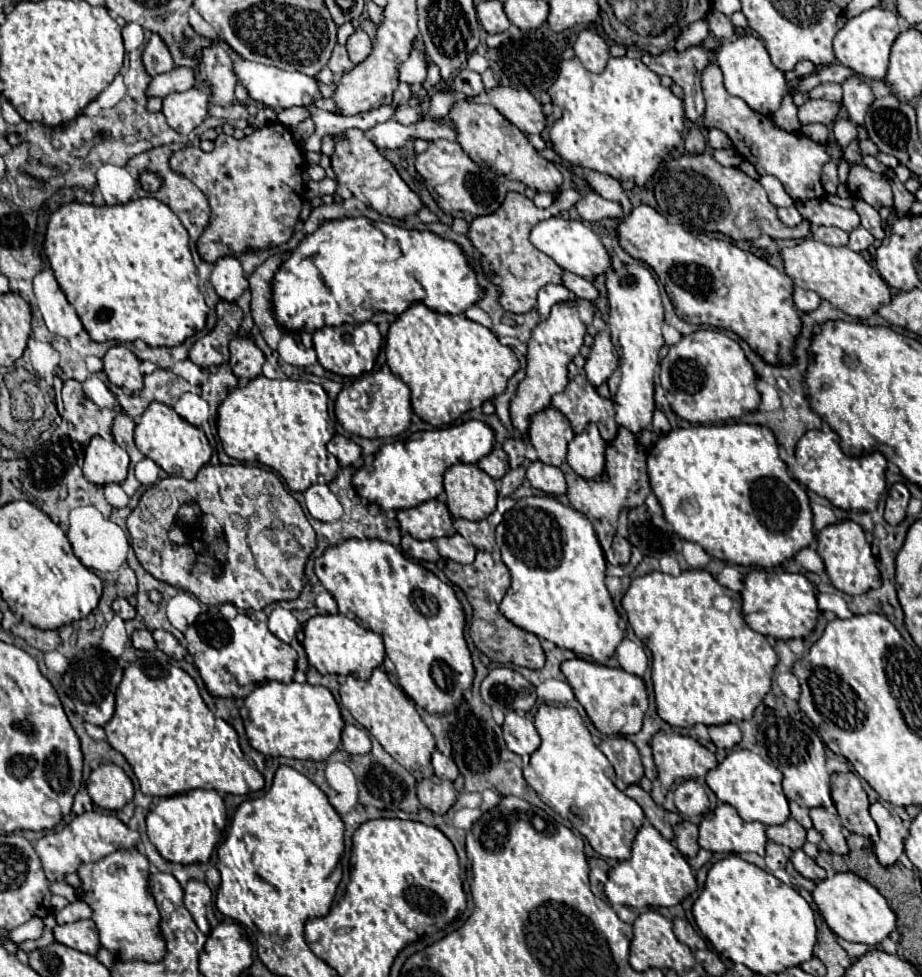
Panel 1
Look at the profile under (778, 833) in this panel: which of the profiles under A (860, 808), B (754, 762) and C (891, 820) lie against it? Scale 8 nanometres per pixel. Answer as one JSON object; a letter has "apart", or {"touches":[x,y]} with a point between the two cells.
{"A":"apart","B":{"touches":[777,824]},"C":"apart"}

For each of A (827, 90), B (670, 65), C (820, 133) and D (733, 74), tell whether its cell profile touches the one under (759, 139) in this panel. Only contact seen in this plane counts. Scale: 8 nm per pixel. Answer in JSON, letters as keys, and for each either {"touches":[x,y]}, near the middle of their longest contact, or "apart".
{"A":"apart","B":{"touches":[702,90]},"C":{"touches":[810,137]},"D":{"touches":[735,95]}}

